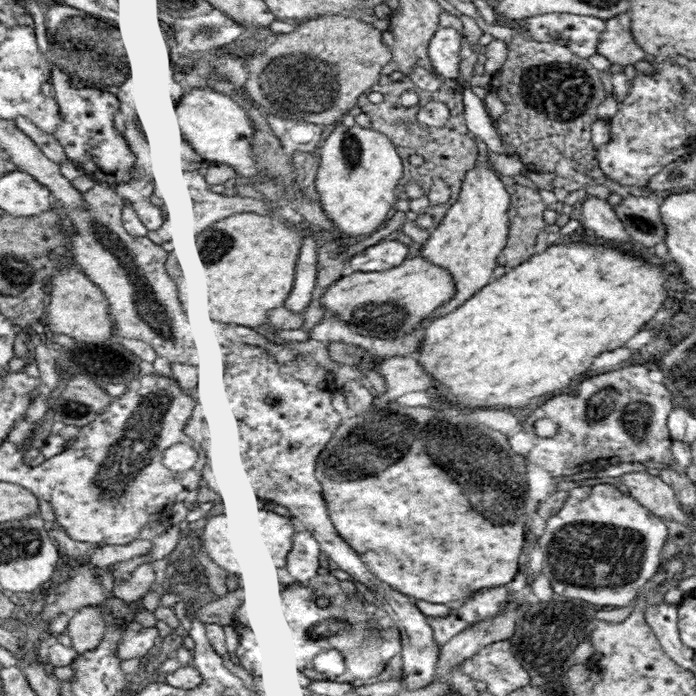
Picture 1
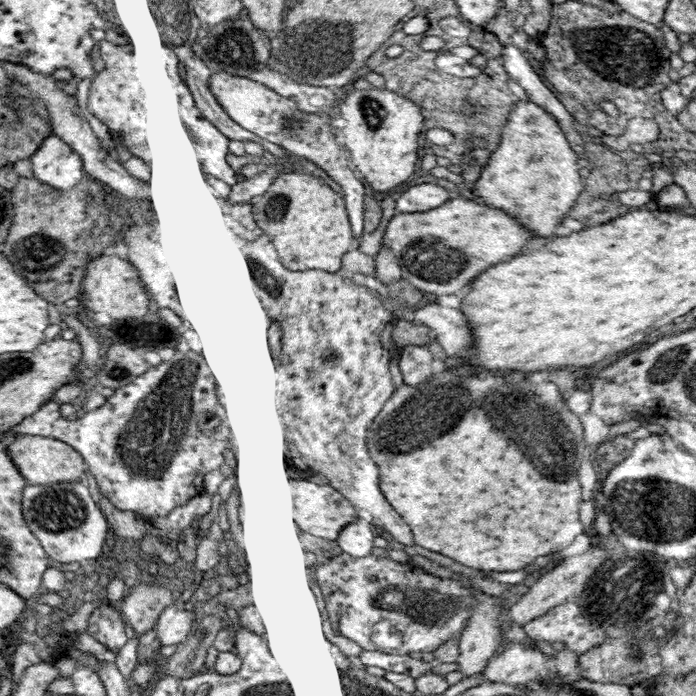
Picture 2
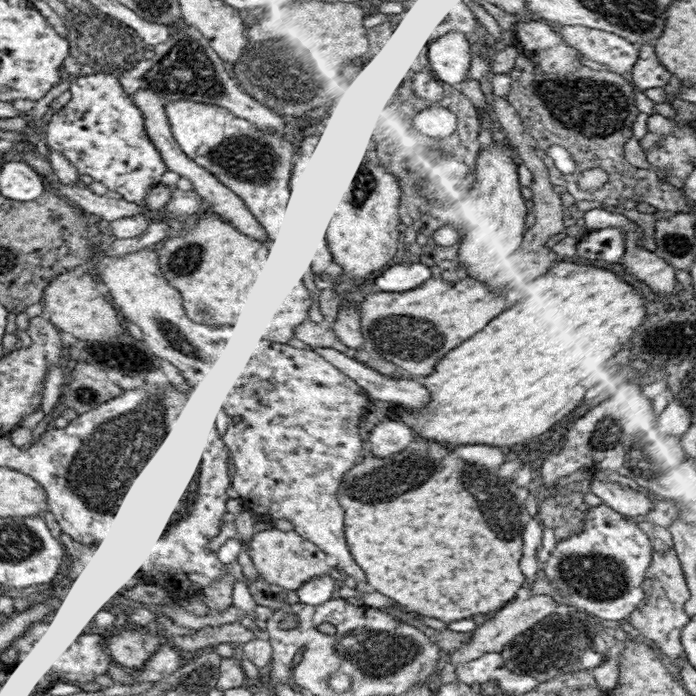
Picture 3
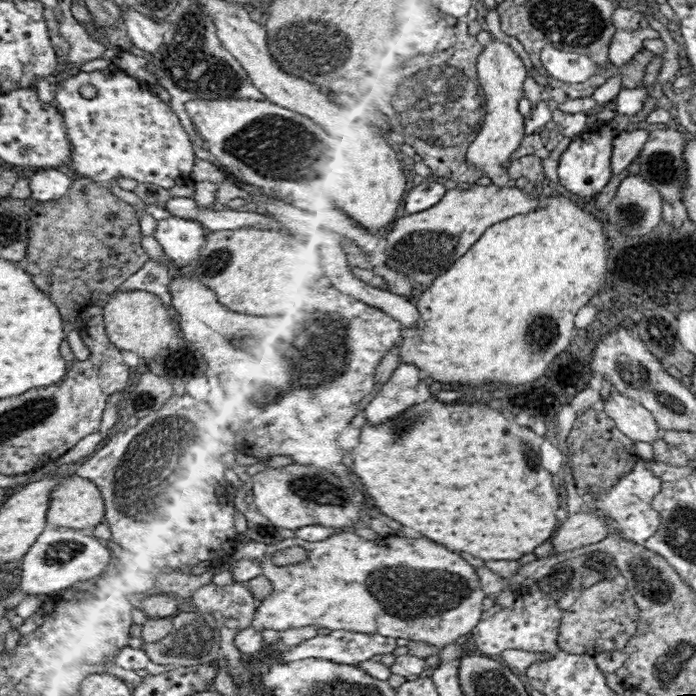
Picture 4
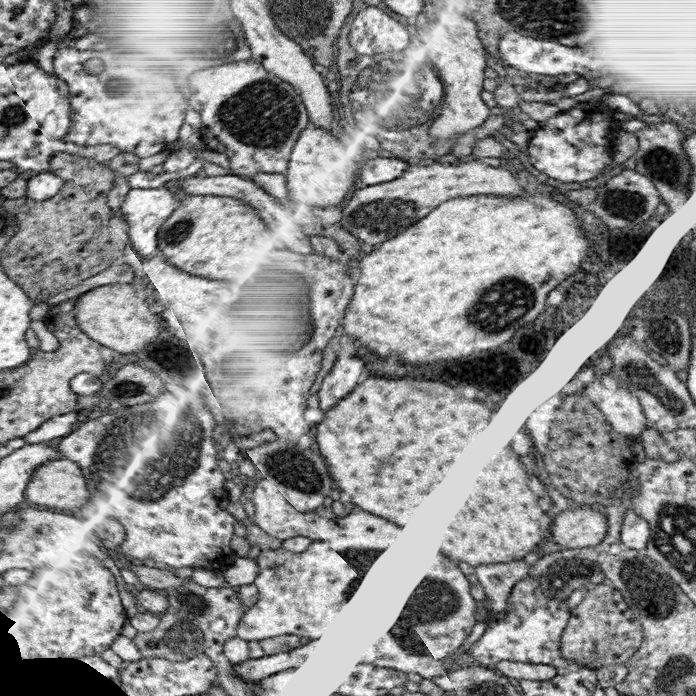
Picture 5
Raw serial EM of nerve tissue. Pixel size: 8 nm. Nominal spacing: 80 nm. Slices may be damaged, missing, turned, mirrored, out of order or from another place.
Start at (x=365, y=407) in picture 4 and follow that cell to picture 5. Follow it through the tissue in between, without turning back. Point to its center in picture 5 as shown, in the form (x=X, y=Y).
(x=339, y=380)

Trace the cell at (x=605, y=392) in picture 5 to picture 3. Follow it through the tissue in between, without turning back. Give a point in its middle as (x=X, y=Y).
(x=630, y=503)

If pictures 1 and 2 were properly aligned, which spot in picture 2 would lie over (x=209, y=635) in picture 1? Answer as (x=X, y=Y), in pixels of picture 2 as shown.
(x=248, y=617)

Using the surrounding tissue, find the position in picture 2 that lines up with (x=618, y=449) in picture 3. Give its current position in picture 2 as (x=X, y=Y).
(x=685, y=385)

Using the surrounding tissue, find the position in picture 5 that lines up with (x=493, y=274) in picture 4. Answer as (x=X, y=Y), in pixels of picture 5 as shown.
(x=450, y=242)

